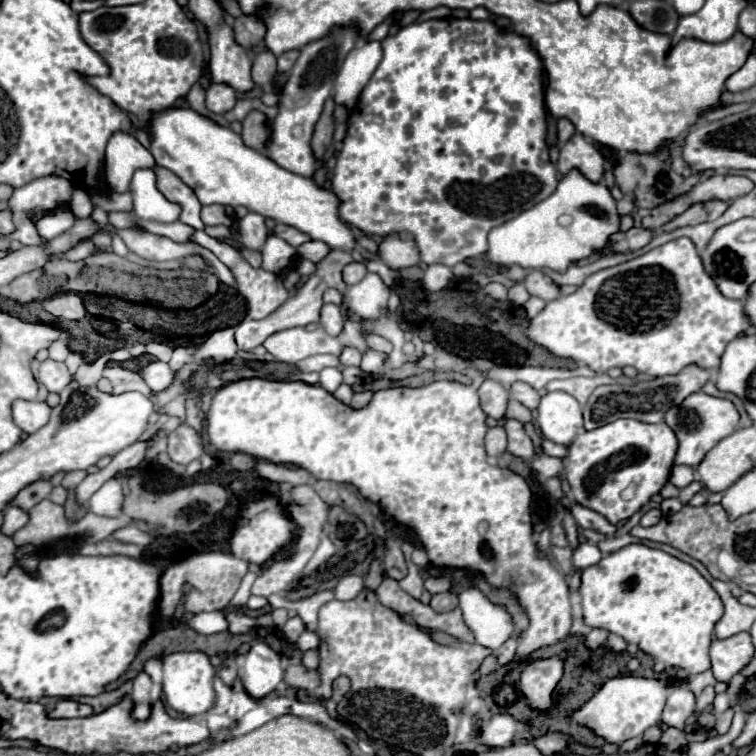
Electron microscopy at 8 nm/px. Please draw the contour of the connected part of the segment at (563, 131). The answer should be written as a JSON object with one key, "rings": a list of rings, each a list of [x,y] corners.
{"rings":[[[559,118],[557,120],[557,134],[559,134],[559,144],[565,144],[575,134],[575,126],[567,118]]]}

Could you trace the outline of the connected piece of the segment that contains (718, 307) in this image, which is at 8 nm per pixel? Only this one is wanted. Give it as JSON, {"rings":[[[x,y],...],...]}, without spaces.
{"rings":[[[683,236],[629,262],[591,274],[577,292],[549,302],[545,310],[531,320],[525,334],[555,356],[583,362],[597,374],[605,374],[615,366],[635,366],[643,374],[665,376],[677,374],[677,370],[683,370],[687,364],[717,368],[725,346],[747,328],[749,318],[743,302],[725,298],[719,292],[715,280],[705,272],[695,244]]]}

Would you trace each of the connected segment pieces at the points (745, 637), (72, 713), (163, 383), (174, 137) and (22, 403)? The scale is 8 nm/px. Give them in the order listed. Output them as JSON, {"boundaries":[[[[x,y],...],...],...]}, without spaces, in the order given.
{"boundaries":[[[[739,632],[739,642],[731,638],[711,642],[711,670],[719,682],[729,682],[755,656],[749,632]]],[[[59,700],[51,710],[49,710],[49,718],[83,718],[83,716],[91,716],[93,708],[73,702],[73,700]]],[[[157,360],[155,364],[149,364],[145,368],[143,378],[145,378],[145,382],[147,382],[147,386],[151,390],[161,392],[161,390],[165,390],[173,382],[173,372],[171,372],[171,368],[169,368],[167,362],[159,362]]],[[[169,108],[161,114],[153,114],[151,118],[151,130],[153,130],[153,142],[149,152],[155,158],[155,164],[175,172],[199,198],[201,204],[229,204],[229,206],[245,206],[251,212],[257,212],[265,218],[271,218],[275,222],[293,226],[301,232],[305,232],[313,240],[321,240],[331,248],[347,250],[351,252],[357,246],[357,238],[353,234],[353,228],[341,220],[339,216],[339,198],[333,190],[327,190],[323,186],[317,186],[313,178],[305,178],[299,174],[293,174],[281,166],[277,166],[269,156],[263,156],[261,152],[249,148],[243,144],[241,136],[235,134],[231,128],[223,128],[209,118],[189,110],[189,108]]],[[[17,400],[13,404],[13,418],[15,424],[25,432],[25,434],[33,434],[37,432],[41,426],[45,426],[49,422],[49,414],[51,408],[45,402],[27,402],[27,400]]]]}

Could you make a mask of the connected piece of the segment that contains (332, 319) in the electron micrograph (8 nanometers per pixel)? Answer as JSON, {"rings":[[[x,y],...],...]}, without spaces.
{"rings":[[[325,304],[321,310],[321,322],[319,322],[327,334],[339,336],[343,332],[345,318],[341,314],[341,308],[337,304]]]}

